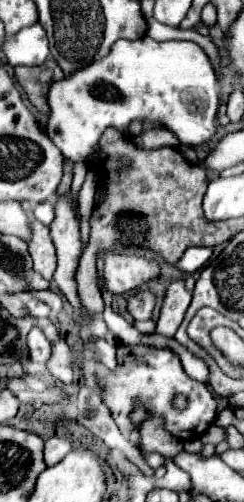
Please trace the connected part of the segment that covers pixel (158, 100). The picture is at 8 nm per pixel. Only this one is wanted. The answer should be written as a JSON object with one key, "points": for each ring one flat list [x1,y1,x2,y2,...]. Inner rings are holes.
{"points":[[148,36,140,40,118,40,112,44,112,50,92,64,70,72,62,80,56,80,48,90,50,114,46,120,46,134,60,148,62,156,72,162,90,164,100,154,100,136,106,128,116,128,120,134,130,138,130,124,140,120,144,126,166,126,172,130,178,140,186,146,198,146,212,138,216,132,216,110,218,110,218,92,216,92,216,74,206,52,190,40,168,40,156,42]]}

